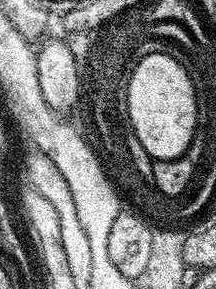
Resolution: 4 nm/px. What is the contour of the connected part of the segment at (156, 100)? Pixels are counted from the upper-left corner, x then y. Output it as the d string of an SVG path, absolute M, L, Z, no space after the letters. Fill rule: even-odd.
M154 54L142 58L132 71L128 89L128 118L137 141L152 161L181 157L195 137L199 107L189 66L170 55Z

